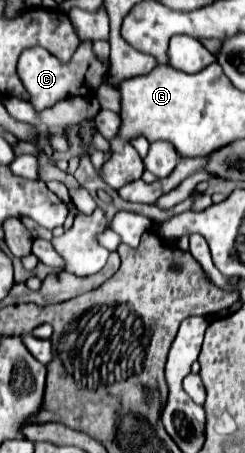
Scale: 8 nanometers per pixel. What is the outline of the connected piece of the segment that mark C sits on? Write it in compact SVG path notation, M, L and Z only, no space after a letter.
M82 41L78 51L72 55L72 59L68 63L58 61L56 57L52 57L52 53L48 53L42 47L26 49L18 59L18 75L24 83L24 87L30 95L30 103L36 111L54 107L56 103L66 101L70 97L87 97L90 93L96 95L96 91L102 87L108 71L110 71L110 59L100 59L92 51L92 41Z

